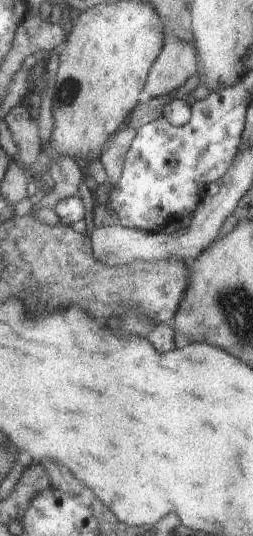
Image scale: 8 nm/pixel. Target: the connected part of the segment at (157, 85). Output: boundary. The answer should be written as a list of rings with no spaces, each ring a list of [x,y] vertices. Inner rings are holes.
[[[175,40],[165,45],[164,52],[149,74],[146,92],[152,98],[173,94],[197,73],[198,60],[193,44],[189,42]]]

